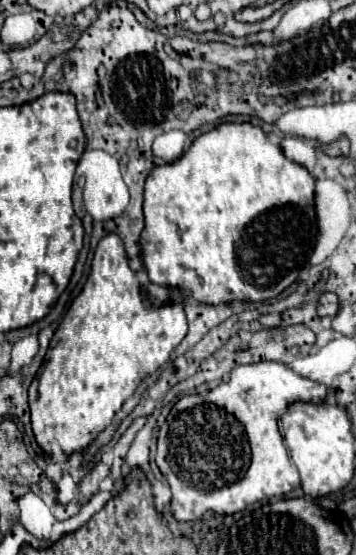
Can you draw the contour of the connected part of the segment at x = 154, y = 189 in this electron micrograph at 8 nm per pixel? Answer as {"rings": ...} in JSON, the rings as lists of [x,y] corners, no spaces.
{"rings":[[[222,123],[208,133],[202,133],[200,137],[194,139],[190,149],[176,163],[156,167],[146,179],[146,189],[144,189],[146,227],[142,231],[140,245],[144,251],[144,267],[148,271],[148,277],[156,285],[178,289],[180,293],[190,295],[200,303],[212,303],[212,305],[218,305],[224,301],[254,301],[256,303],[256,301],[278,297],[298,279],[300,271],[308,265],[314,245],[316,245],[318,223],[316,223],[316,211],[314,211],[314,183],[316,179],[306,167],[290,161],[284,155],[284,151],[278,145],[270,143],[266,133],[252,123]]]}

